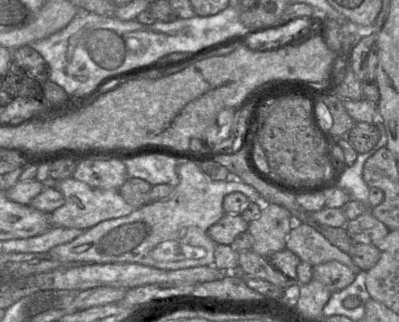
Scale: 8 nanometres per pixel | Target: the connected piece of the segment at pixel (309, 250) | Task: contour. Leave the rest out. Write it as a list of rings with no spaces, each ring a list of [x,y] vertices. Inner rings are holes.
[[[295,223],[286,241],[286,248],[295,253],[301,261],[312,266],[328,261],[339,261],[348,266],[356,275],[361,271],[350,254],[332,245],[314,227],[306,223]]]

